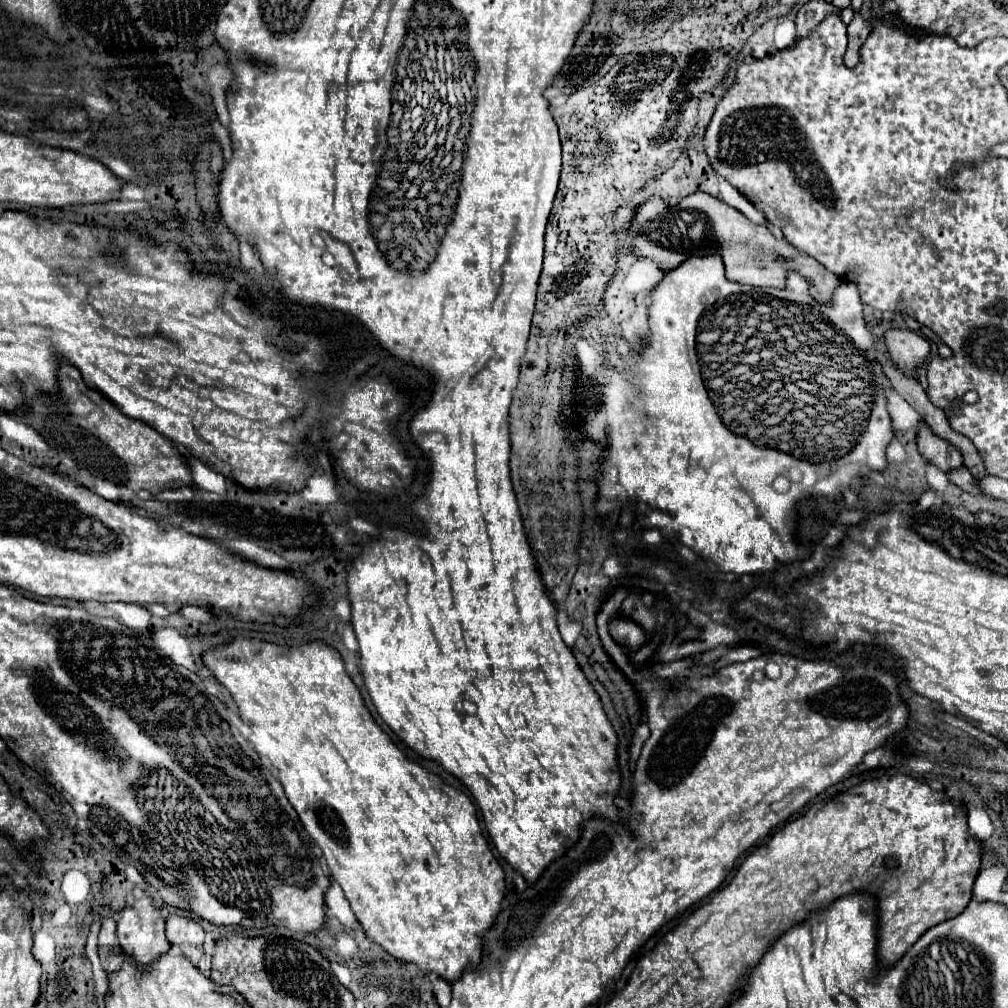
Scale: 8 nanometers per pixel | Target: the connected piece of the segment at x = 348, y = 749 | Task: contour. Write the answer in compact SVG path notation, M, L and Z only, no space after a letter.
M237 636L229 644L221 644L217 648L203 652L203 662L213 672L213 676L231 692L233 702L239 708L241 720L251 728L249 742L253 744L255 752L263 758L269 758L269 762L279 770L279 782L283 784L285 796L289 798L291 806L297 810L299 820L303 822L307 834L323 850L323 856L327 860L331 876L343 888L345 898L349 900L351 910L355 912L363 932L371 940L375 940L379 946L383 946L397 960L413 962L423 972L435 972L449 982L457 980L463 974L467 964L477 966L481 960L483 934L491 928L491 924L495 922L495 916L501 910L501 900L503 900L503 892L505 892L505 874L503 874L503 868L499 866L499 862L495 860L487 840L481 834L475 806L469 800L469 796L465 792L461 792L459 788L443 782L443 778L439 774L429 772L419 762L411 760L391 740L391 736L381 730L381 726L373 720L371 712L365 708L359 688L353 684L351 676L347 674L341 654L335 648L331 648L329 644L325 644L321 640L313 640L313 642L305 642L301 646L281 646L275 642L263 642L263 640Z

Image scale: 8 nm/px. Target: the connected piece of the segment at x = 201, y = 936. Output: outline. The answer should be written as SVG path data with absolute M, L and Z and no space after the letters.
M169 914L167 922L167 940L171 944L179 944L181 952L197 964L199 958L203 956L203 940L205 940L205 930L199 922L185 918L181 914Z

